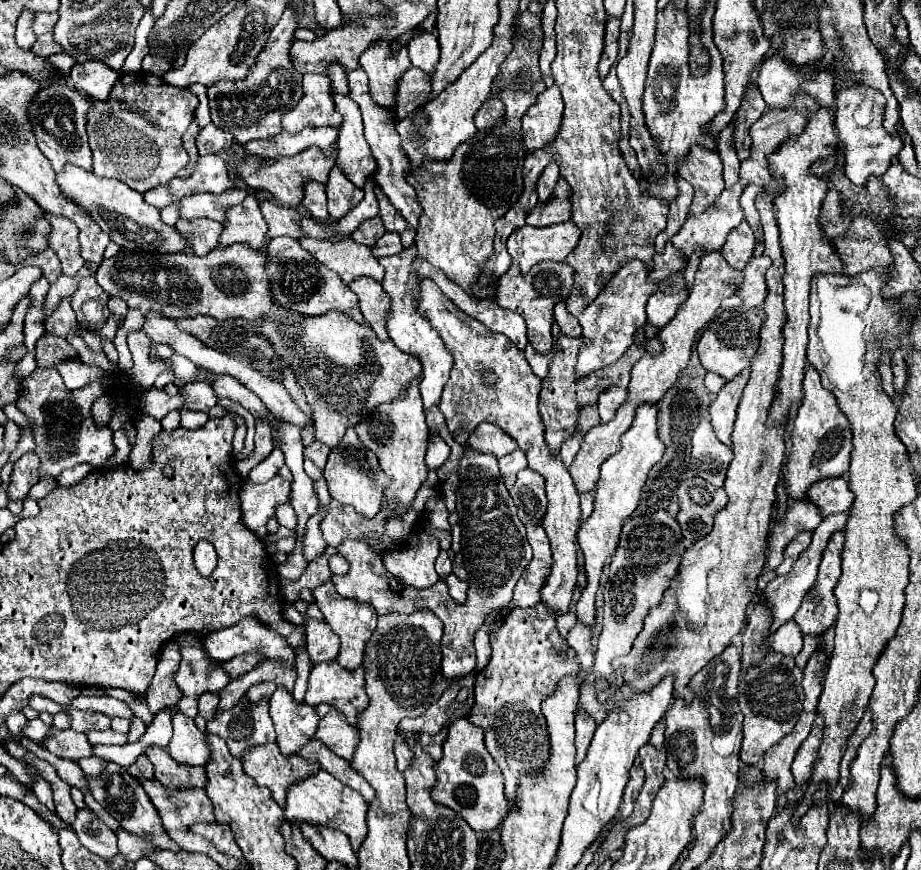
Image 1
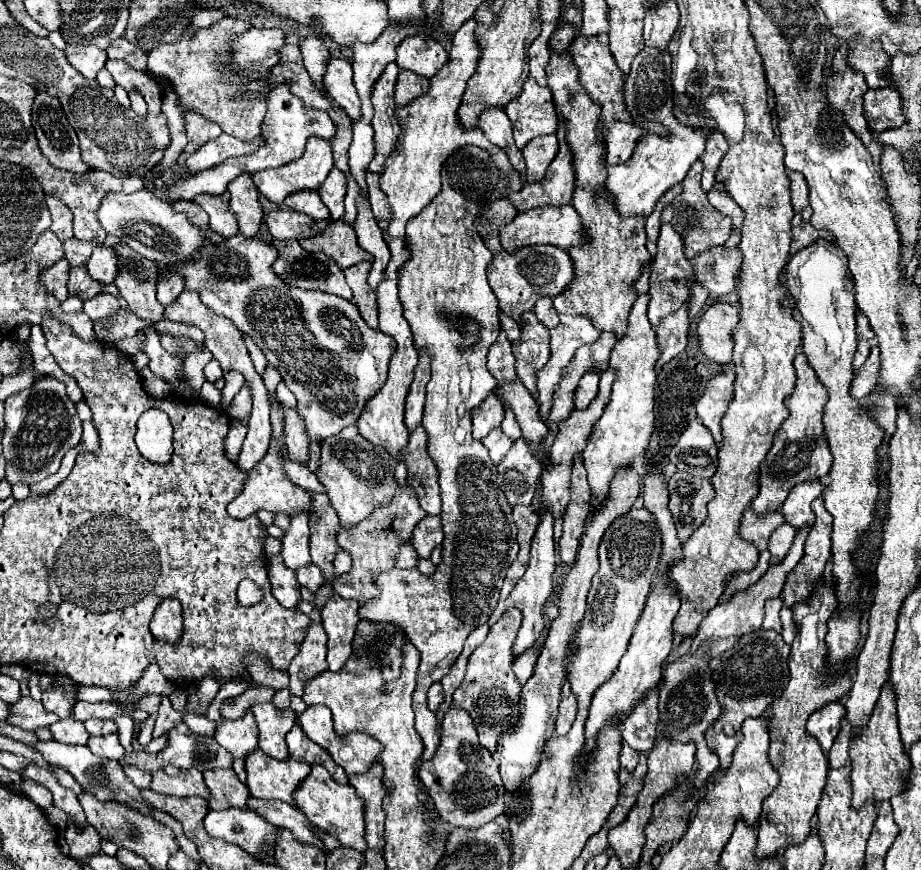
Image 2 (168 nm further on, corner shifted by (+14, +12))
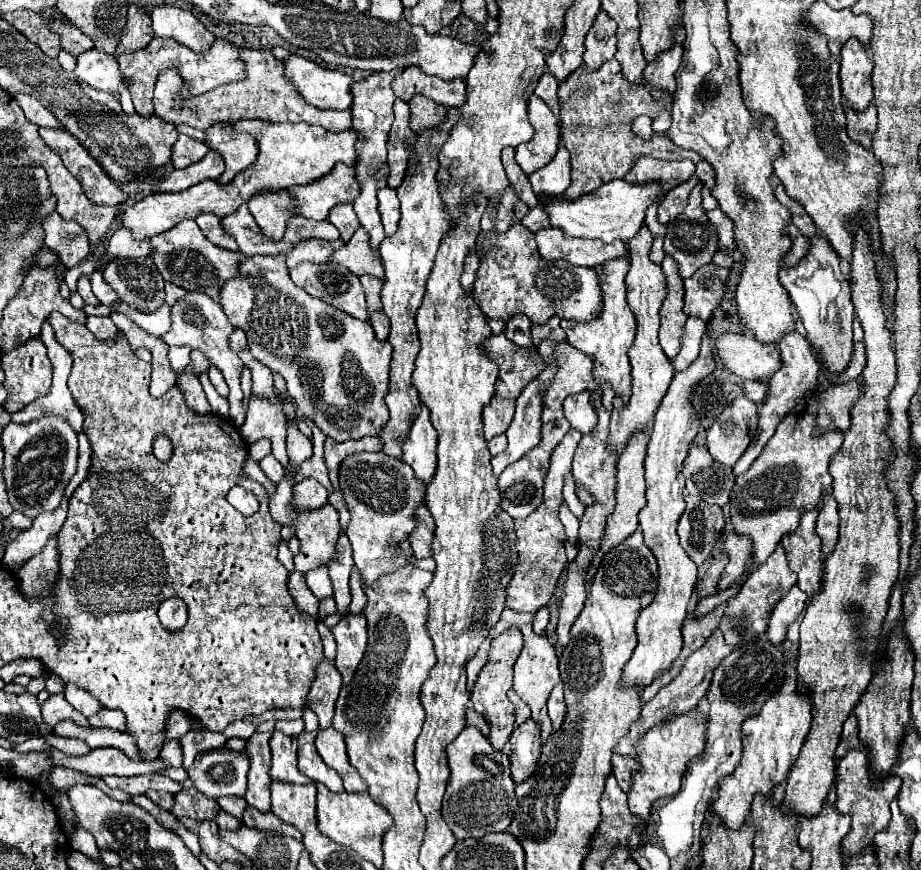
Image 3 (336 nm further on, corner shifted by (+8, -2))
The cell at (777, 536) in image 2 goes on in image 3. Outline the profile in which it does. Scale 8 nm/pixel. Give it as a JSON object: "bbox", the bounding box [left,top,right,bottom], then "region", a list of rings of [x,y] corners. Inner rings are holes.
{"bbox":[720,544,796,646],"region":[[[778,544],[776,550],[768,556],[768,560],[764,564],[760,564],[754,574],[748,576],[748,580],[744,582],[744,586],[740,588],[738,596],[730,600],[726,612],[724,612],[724,620],[720,622],[720,630],[724,632],[724,638],[730,646],[738,646],[742,642],[752,642],[754,634],[760,634],[766,630],[766,616],[768,612],[776,606],[776,602],[796,584],[796,574],[790,570],[788,566],[788,556],[782,550],[782,546]]]}

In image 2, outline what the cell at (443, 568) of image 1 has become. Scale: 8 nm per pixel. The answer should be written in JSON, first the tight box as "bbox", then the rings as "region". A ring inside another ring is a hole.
{"bbox":[412,516,444,558],"region":[[[426,516],[422,518],[412,534],[412,544],[416,544],[416,552],[420,558],[430,558],[434,546],[440,546],[444,540],[440,516]]]}

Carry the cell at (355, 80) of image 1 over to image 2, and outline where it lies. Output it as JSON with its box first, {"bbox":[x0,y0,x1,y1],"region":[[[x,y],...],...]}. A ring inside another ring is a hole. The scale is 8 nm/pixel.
{"bbox":[324,58,361,120],"region":[[[330,58],[328,72],[324,74],[326,94],[338,102],[345,112],[357,120],[361,116],[360,100],[352,82],[352,64],[346,58]]]}

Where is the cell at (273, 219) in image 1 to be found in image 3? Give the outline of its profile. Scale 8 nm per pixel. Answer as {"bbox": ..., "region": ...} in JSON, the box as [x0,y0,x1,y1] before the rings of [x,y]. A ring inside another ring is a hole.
{"bbox":[286,238,342,268],"region":[[[304,238],[298,244],[294,244],[294,248],[290,250],[290,254],[286,254],[288,258],[288,268],[294,268],[298,262],[310,260],[310,262],[328,262],[330,254],[334,250],[338,250],[342,246],[342,238],[338,240],[320,240],[320,238]]]}

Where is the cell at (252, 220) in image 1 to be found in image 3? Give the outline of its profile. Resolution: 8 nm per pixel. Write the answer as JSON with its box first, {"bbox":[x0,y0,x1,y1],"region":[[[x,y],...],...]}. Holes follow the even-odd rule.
{"bbox":[248,190,294,240],"region":[[[284,190],[256,192],[248,202],[248,210],[260,226],[262,234],[270,240],[280,240],[286,230],[286,220],[294,216],[290,214],[290,200]]]}

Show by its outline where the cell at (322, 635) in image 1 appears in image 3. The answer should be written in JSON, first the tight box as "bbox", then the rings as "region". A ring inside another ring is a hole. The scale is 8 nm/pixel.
{"bbox":[306,660,342,728],"region":[[[322,660],[316,666],[314,682],[310,686],[310,692],[306,696],[306,706],[316,712],[320,720],[320,728],[328,728],[332,714],[334,714],[334,702],[338,698],[342,686],[342,676],[334,668],[332,660]]]}

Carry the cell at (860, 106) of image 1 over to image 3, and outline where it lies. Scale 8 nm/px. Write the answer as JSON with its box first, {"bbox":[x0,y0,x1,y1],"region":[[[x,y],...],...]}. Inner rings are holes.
{"bbox":[840,38,872,112],"region":[[[850,38],[840,52],[840,88],[846,102],[862,112],[872,102],[872,62],[858,40]]]}

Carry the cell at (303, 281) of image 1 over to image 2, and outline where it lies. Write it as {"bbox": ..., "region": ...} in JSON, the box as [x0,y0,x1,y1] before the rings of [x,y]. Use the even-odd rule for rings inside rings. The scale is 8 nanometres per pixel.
{"bbox":[274,242,352,300],"region":[[[286,242],[286,260],[274,262],[276,274],[292,286],[306,290],[330,292],[340,298],[352,300],[352,290],[344,280],[342,268],[324,252],[306,252],[298,242]]]}

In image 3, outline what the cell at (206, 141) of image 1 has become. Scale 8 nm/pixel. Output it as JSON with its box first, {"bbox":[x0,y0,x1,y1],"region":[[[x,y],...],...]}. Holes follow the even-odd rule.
{"bbox":[172,134,210,168],"region":[[[180,134],[180,138],[172,146],[172,164],[174,164],[174,168],[186,168],[186,166],[202,160],[208,152],[210,152],[210,148],[204,142],[194,140],[186,134]]]}

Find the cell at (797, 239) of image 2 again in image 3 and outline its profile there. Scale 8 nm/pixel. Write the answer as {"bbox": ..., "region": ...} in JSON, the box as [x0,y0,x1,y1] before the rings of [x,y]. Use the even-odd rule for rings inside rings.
{"bbox":[784,224,810,266],"region":[[[788,224],[788,226],[786,226],[786,234],[792,238],[792,248],[790,248],[790,252],[786,254],[784,262],[786,262],[788,266],[794,266],[794,264],[798,264],[802,258],[808,256],[808,252],[810,252],[810,240],[808,240],[806,236],[802,236],[800,230],[798,230],[794,224]]]}

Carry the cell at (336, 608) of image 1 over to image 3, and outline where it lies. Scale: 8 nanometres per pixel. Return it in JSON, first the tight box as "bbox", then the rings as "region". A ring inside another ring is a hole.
{"bbox":[332,614,366,684],"region":[[[346,614],[332,628],[332,634],[338,644],[334,662],[344,684],[348,684],[366,650],[366,618],[362,614]]]}

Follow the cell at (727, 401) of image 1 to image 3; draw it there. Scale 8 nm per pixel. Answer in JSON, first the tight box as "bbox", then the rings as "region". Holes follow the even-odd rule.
{"bbox":[708,396,758,466],"region":[[[746,396],[734,398],[716,422],[708,428],[708,450],[710,454],[726,464],[734,466],[744,454],[748,444],[754,440],[758,428],[758,408]]]}

